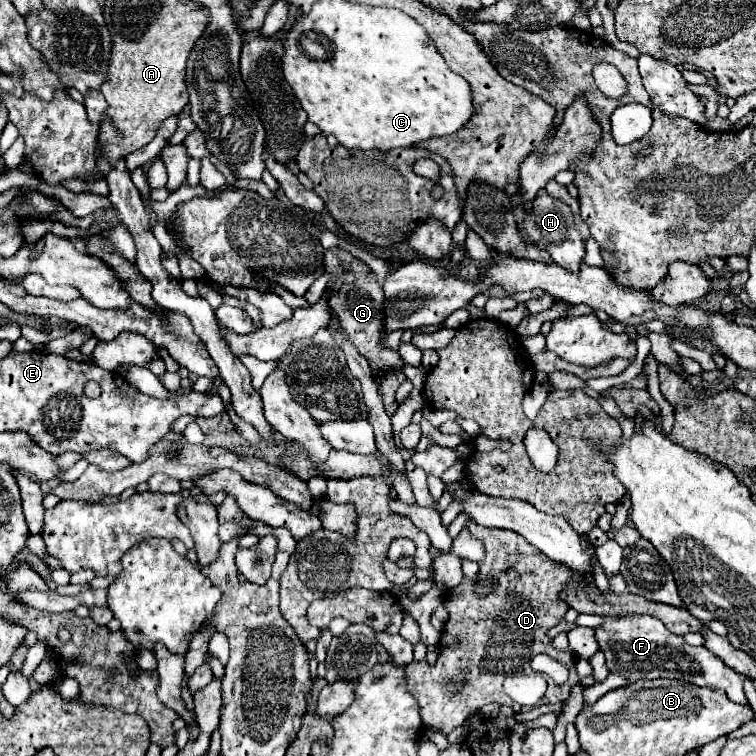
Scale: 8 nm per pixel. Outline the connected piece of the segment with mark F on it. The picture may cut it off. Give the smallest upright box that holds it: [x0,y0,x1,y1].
[595,615,747,703]

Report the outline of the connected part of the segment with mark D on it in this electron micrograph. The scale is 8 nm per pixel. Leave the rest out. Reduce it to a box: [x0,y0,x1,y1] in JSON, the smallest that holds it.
[407,523,583,735]

